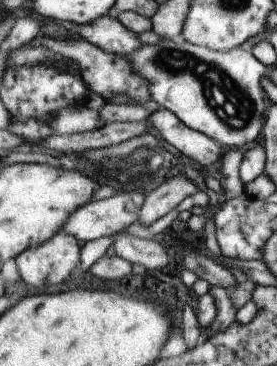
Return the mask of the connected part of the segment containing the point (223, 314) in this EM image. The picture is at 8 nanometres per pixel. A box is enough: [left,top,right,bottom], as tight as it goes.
[199,285,238,340]

